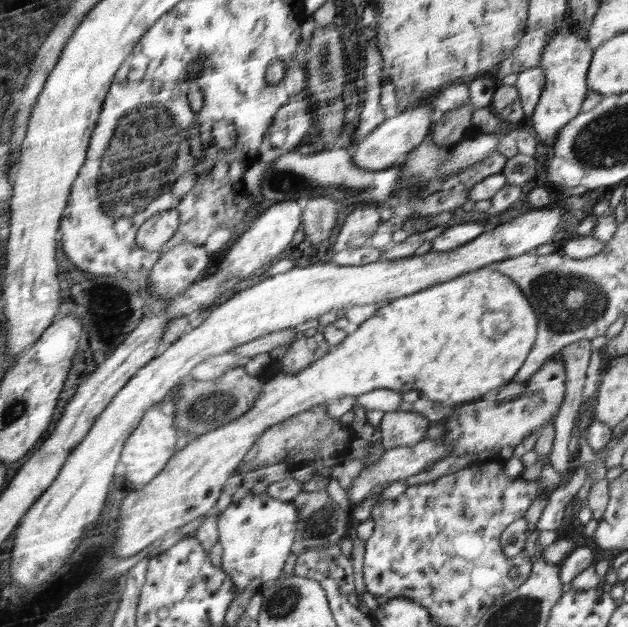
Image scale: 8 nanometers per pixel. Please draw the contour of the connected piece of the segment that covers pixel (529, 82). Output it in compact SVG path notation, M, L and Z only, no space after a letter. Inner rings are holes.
M533 67L519 73L514 84L522 102L525 118L534 114L534 108L546 86L545 72L541 67Z

